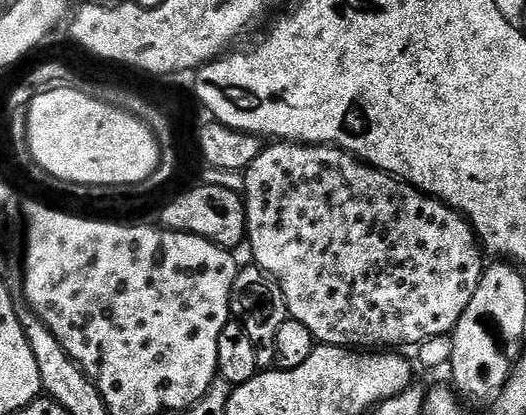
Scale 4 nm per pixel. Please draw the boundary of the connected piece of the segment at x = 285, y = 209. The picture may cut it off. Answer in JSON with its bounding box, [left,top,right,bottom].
[244,142,483,349]

